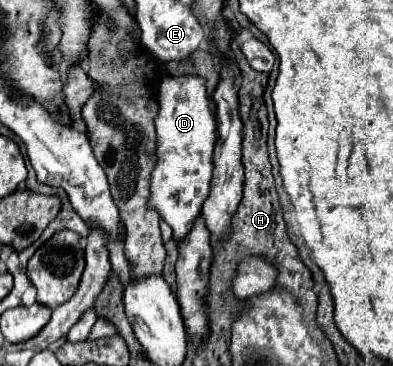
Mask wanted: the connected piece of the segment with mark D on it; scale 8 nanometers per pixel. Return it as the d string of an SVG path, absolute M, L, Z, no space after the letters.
M166 76L160 84L158 104L160 104L160 112L158 112L156 122L154 122L156 132L158 132L158 138L156 138L156 166L152 170L148 208L156 210L160 214L160 218L166 224L170 224L170 228L174 230L174 234L172 234L174 240L180 242L192 230L194 222L202 214L204 198L208 198L210 178L212 178L212 152L214 152L214 144L216 144L216 134L214 134L216 122L214 122L214 116L212 116L210 102L206 98L204 80L198 78L198 76L180 76L180 78Z

